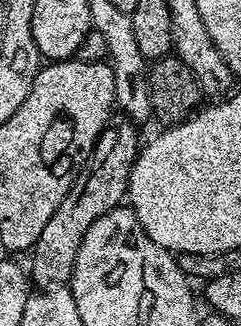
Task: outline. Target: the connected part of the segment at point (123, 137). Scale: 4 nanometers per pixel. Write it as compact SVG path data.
M129 119L115 120L107 125L106 130L98 136L98 142L78 177L72 183L68 195L64 195L64 203L56 207L56 215L48 219L44 231L40 231L40 239L36 239L32 250L28 273L33 284L38 287L62 287L74 274L76 251L92 223L100 219L108 211L119 208L123 204L130 188L130 169L140 152L140 140L135 122Z

